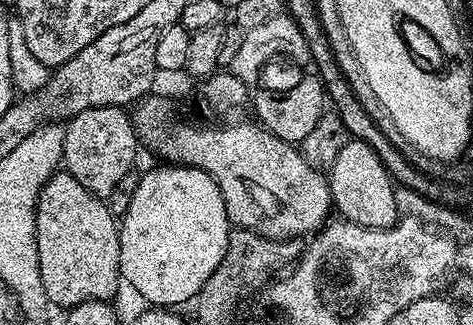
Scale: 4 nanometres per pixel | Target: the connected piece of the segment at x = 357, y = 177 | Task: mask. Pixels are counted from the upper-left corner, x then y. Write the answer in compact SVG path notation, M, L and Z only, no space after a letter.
M355 138L343 142L339 157L327 169L327 178L336 214L341 214L338 216L342 220L371 229L387 229L399 222L393 192L395 180L371 145Z

